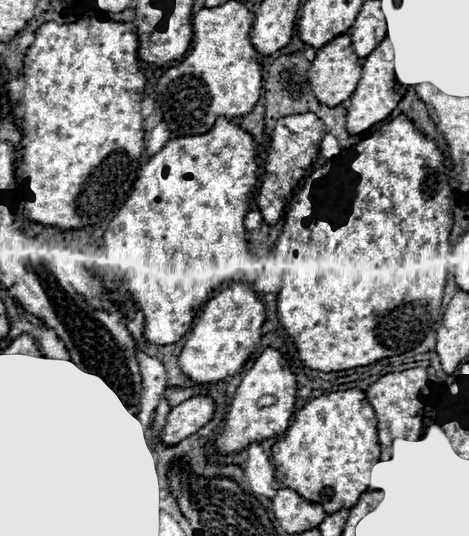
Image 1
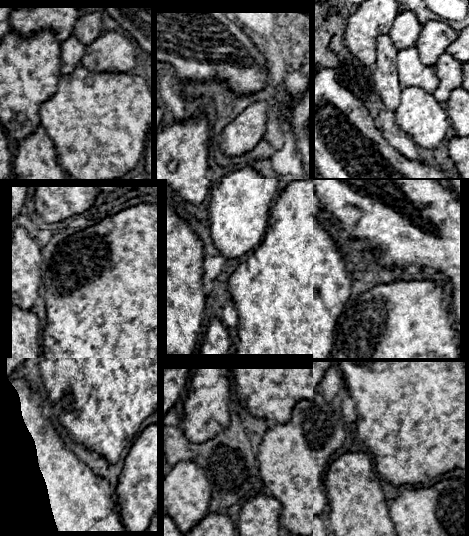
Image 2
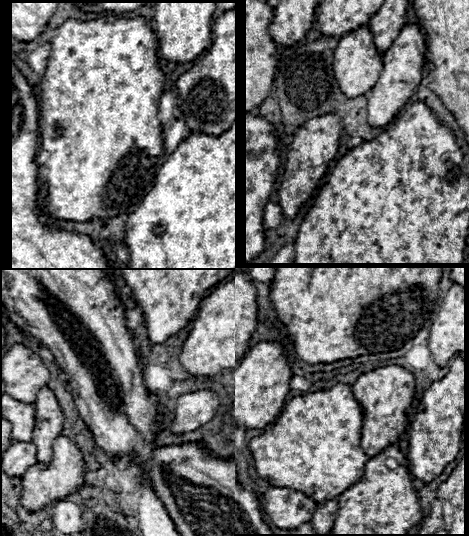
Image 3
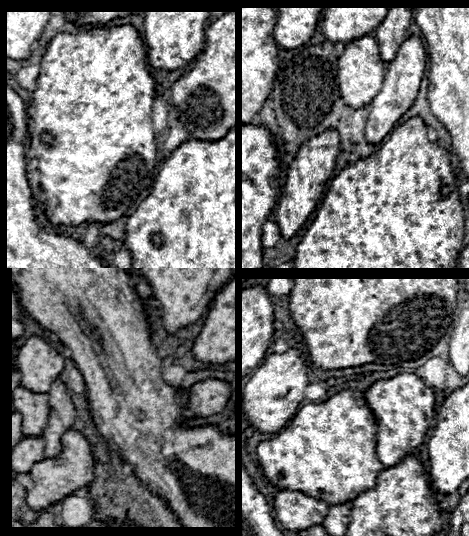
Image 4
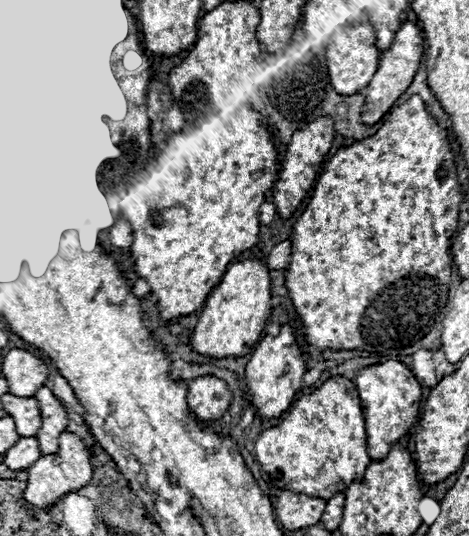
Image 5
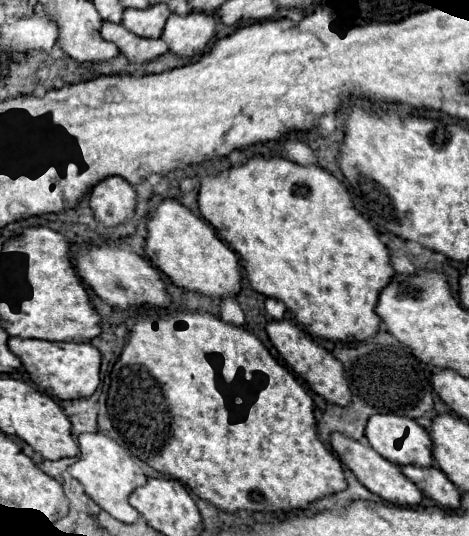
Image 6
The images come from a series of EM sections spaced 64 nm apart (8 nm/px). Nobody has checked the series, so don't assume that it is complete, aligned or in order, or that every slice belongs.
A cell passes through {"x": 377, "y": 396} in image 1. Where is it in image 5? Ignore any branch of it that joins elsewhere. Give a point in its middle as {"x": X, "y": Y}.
{"x": 390, "y": 394}

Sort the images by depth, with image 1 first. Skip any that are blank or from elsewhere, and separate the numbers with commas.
1, 2, 3, 4, 5, 6

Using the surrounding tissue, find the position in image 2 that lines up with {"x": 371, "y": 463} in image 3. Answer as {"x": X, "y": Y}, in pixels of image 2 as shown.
{"x": 39, "y": 122}

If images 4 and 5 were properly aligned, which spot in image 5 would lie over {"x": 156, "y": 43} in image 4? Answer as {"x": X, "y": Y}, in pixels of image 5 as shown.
{"x": 151, "y": 29}

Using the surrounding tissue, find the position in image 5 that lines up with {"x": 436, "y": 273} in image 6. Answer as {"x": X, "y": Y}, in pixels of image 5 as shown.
{"x": 171, "y": 79}

